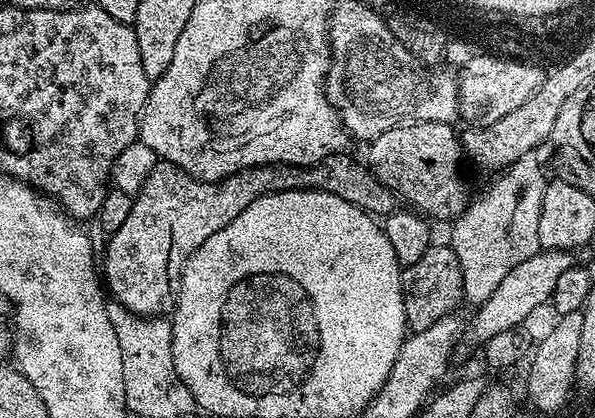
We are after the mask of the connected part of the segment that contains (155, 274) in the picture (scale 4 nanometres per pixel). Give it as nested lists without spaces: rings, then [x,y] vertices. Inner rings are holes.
[[[339,154],[324,158],[311,168],[297,168],[291,164],[261,164],[258,168],[246,168],[243,172],[232,174],[220,182],[197,180],[172,162],[159,160],[148,182],[144,182],[144,186],[134,196],[134,205],[128,219],[120,225],[120,230],[109,233],[107,240],[110,241],[106,244],[106,272],[104,268],[104,284],[109,295],[137,316],[165,317],[173,313],[186,260],[209,236],[216,234],[216,230],[224,230],[224,226],[228,226],[228,222],[232,222],[232,218],[240,214],[240,210],[252,206],[256,198],[273,192],[313,188],[315,192],[336,194],[344,198],[344,202],[352,202],[352,206],[363,208],[375,218],[389,216],[399,207],[399,197],[395,196],[391,188],[384,186],[380,178],[376,178],[376,174],[371,172],[361,159],[358,160],[353,160],[350,154]]]

